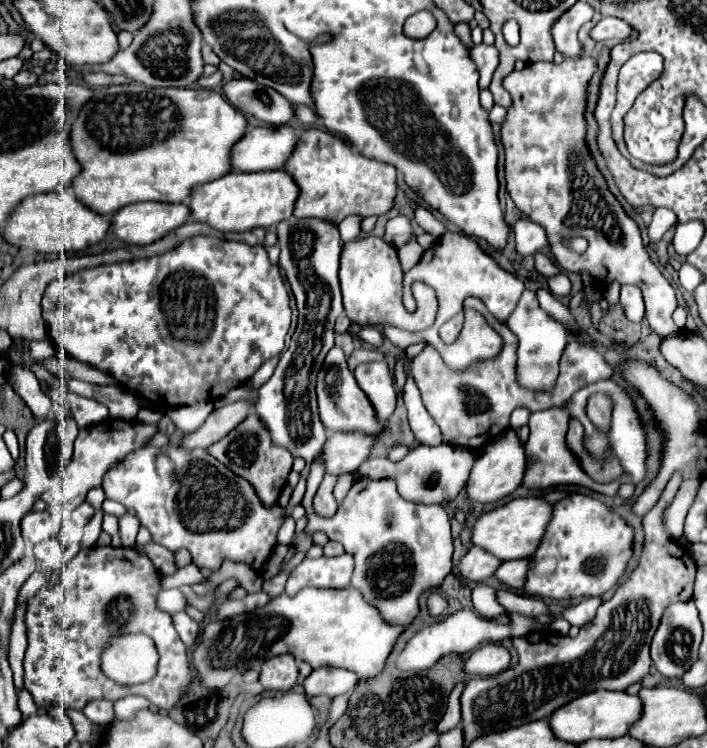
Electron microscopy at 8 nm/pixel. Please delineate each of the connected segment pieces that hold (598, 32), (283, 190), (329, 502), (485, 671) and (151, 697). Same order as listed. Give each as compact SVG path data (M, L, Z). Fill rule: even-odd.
M605 16L591 28L589 36L595 42L624 40L629 36L629 32L631 32L631 28L626 22L616 17Z
M231 170L213 182L193 188L191 200L187 200L187 204L195 222L205 222L221 232L243 232L251 228L271 228L281 220L291 218L297 196L299 188L291 174L285 170L267 170L253 174Z
M327 474L315 494L315 500L313 500L313 506L315 506L315 512L321 514L321 516L333 516L337 512L337 502L333 498L333 488L337 484L337 478Z
M485 644L481 646L481 652L473 652L469 660L465 662L463 670L467 674L479 674L479 676L495 676L501 670L509 668L509 652L507 648L499 644Z
M93 546L79 550L75 556L85 558L71 558L63 572L27 602L27 652L23 666L25 688L31 692L35 704L39 708L61 706L63 710L83 710L87 702L97 698L115 702L137 694L161 710L175 708L191 686L193 674L187 648L171 624L171 614L155 606L163 574L159 576L151 560L135 548ZM123 632L139 632L155 642L161 660L155 678L149 682L121 686L103 676L99 656L111 638Z

